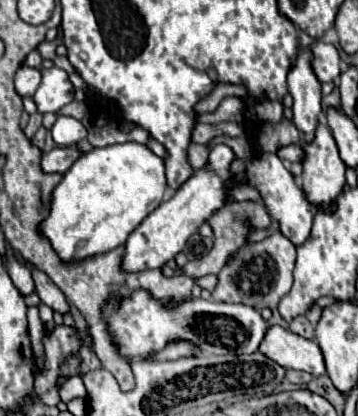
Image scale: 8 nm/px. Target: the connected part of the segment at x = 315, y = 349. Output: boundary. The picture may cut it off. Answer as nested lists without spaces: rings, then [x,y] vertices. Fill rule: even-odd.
[[[268,326],[258,350],[284,368],[304,370],[314,376],[322,376],[326,372],[320,346],[282,326]]]

